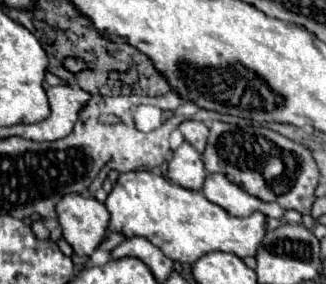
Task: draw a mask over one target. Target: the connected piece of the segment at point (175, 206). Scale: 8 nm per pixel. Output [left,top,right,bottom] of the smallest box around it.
[106,170,266,264]

